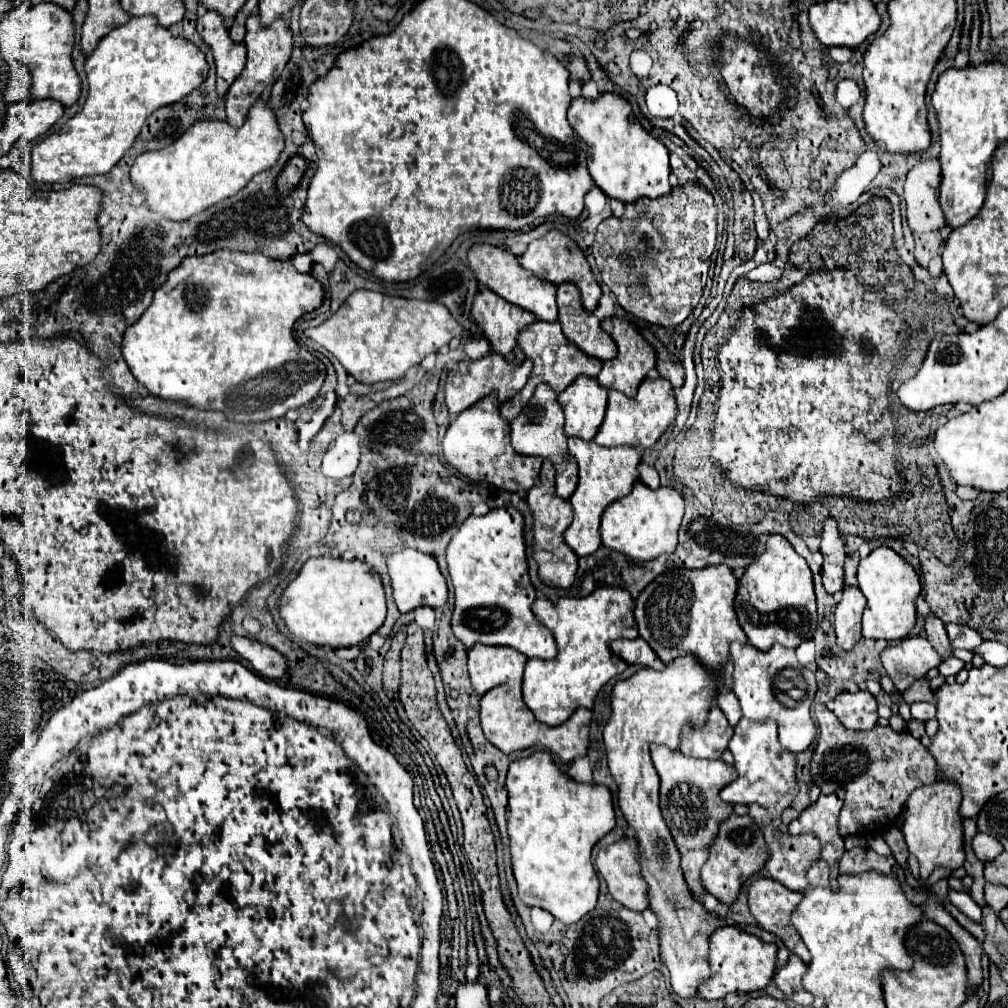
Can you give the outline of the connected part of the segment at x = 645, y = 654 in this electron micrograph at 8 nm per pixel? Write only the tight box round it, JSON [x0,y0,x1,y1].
[611,638,665,670]

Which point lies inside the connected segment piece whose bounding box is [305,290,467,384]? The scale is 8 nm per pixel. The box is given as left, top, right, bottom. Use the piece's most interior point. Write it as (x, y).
(376, 337)

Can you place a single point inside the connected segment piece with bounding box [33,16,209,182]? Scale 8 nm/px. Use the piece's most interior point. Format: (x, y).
(140, 67)

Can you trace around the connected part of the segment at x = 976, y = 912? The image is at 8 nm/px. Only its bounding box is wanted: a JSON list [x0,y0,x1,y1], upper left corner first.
[949,890,981,922]

